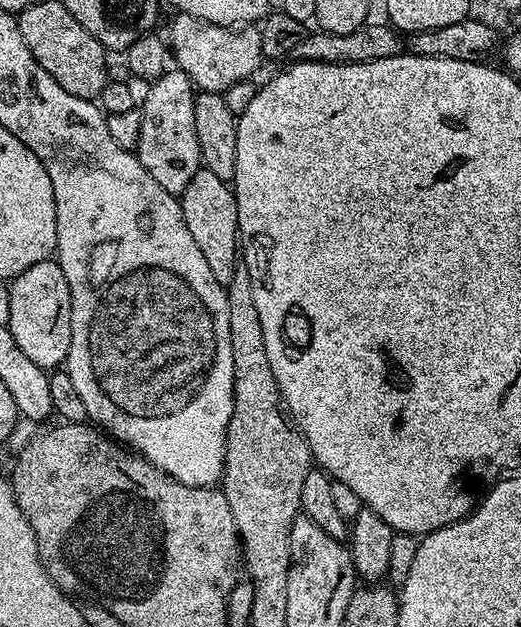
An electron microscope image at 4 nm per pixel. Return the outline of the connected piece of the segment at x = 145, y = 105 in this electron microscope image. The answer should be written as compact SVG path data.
M175 66L169 67L157 80L147 85L148 93L139 105L142 114L142 134L134 150L142 166L172 196L179 197L186 190L190 178L201 168L198 130L194 124L194 98L196 92L191 78Z

